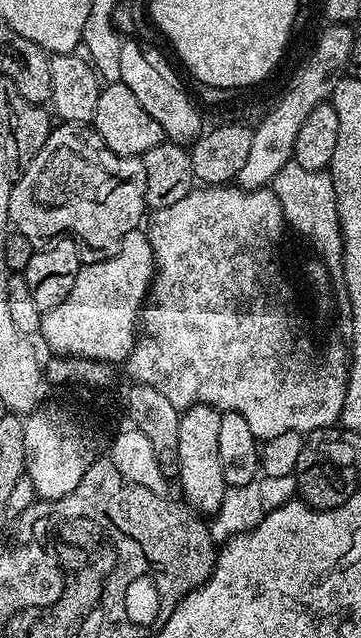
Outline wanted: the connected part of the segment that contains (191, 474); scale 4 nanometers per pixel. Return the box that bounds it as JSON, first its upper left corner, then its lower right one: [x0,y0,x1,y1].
[177,404,228,514]

